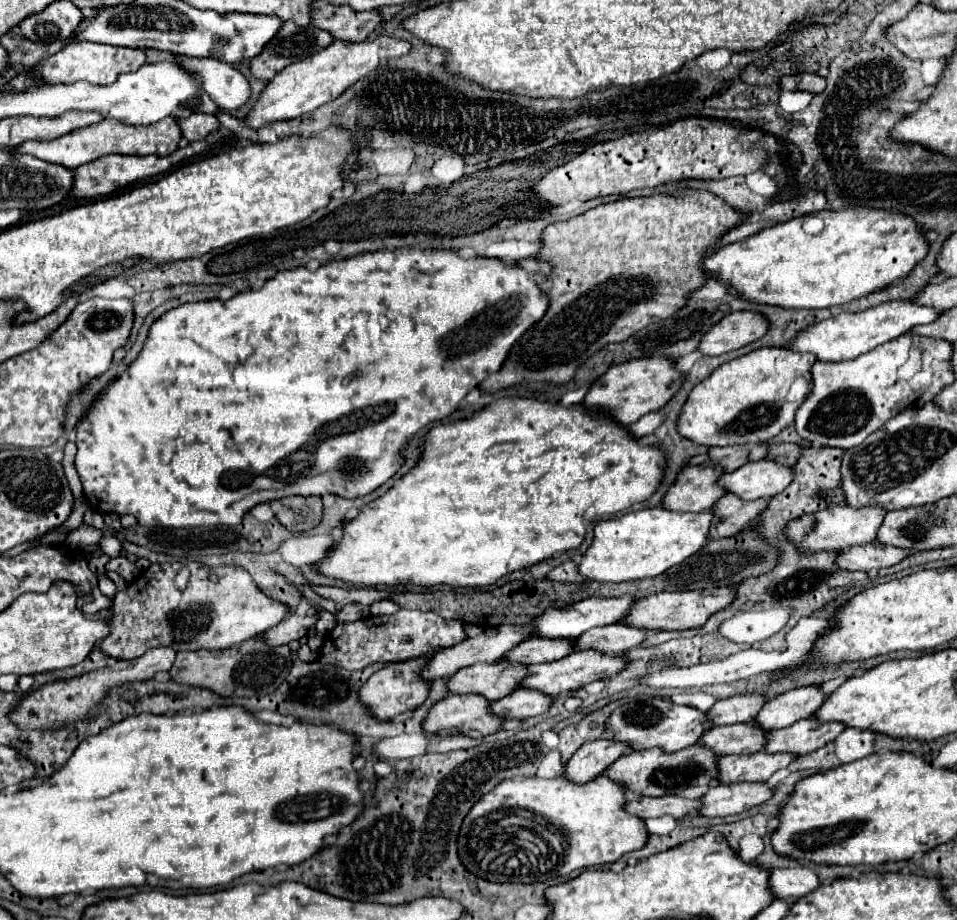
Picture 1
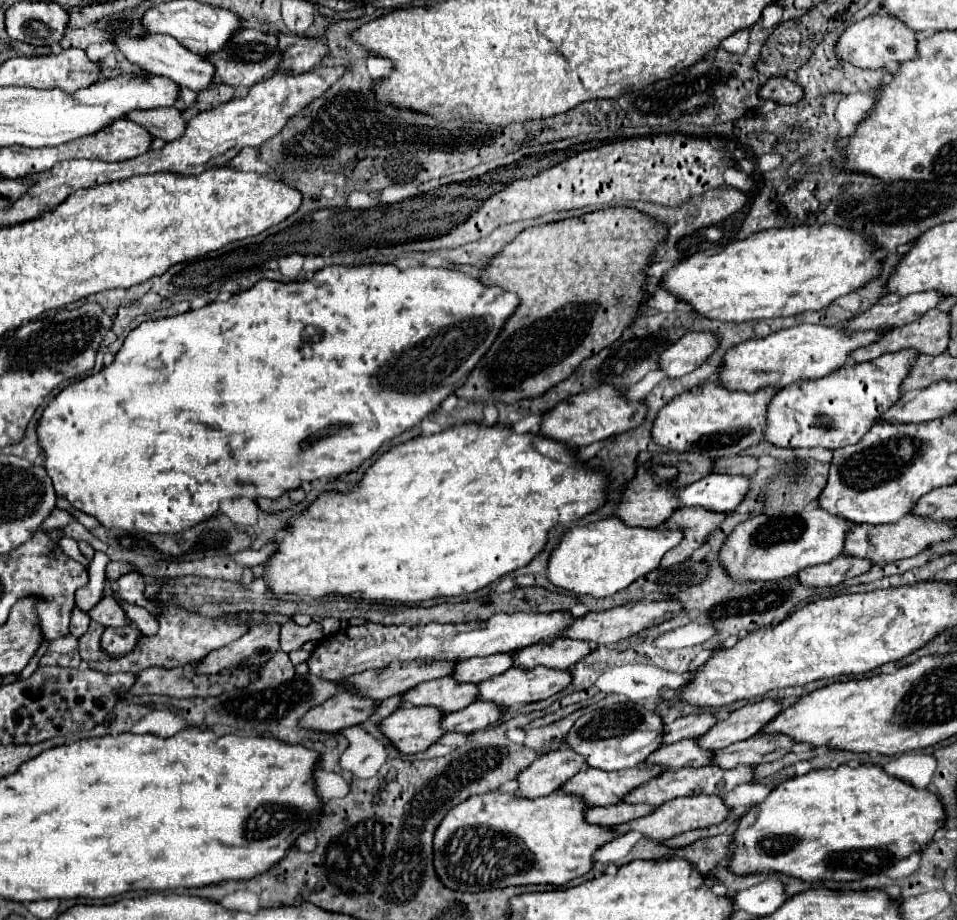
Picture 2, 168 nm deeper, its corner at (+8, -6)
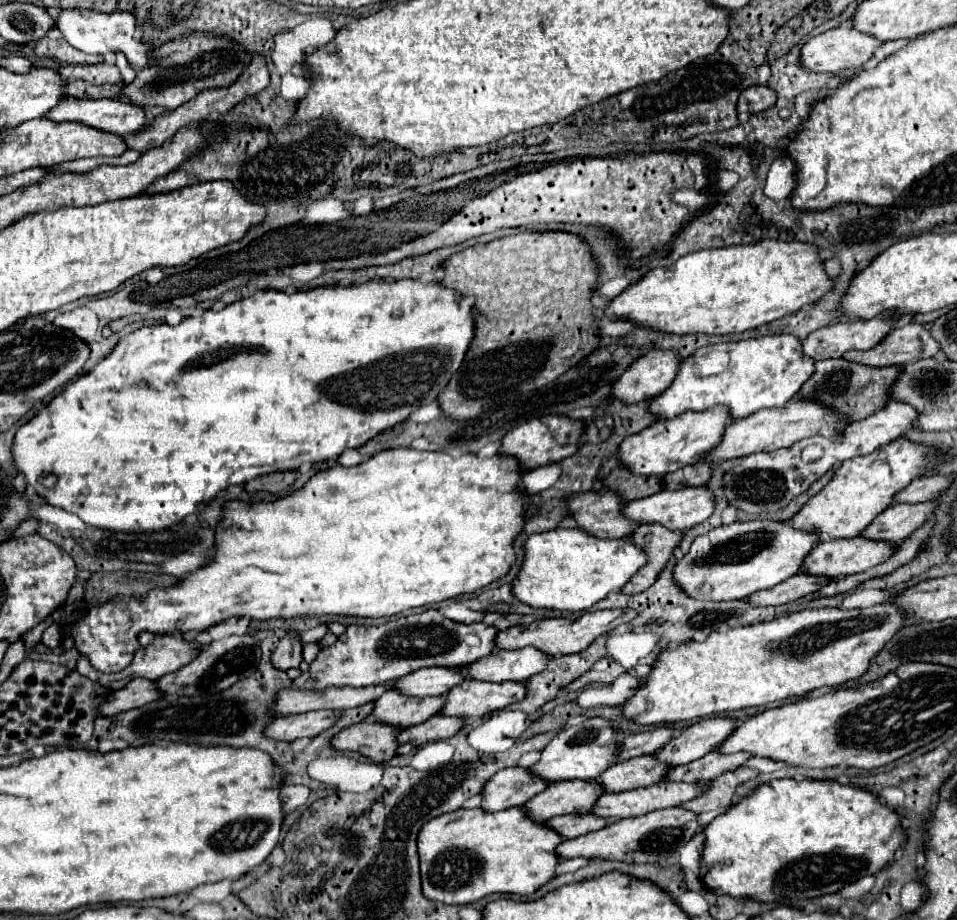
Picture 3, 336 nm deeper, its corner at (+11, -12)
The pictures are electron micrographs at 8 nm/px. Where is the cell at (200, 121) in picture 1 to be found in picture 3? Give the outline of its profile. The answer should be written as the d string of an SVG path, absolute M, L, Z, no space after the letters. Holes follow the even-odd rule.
M66 96L48 110L48 120L56 122L84 122L102 132L112 132L118 136L128 136L146 126L144 108L136 104L124 104L120 100L86 100Z

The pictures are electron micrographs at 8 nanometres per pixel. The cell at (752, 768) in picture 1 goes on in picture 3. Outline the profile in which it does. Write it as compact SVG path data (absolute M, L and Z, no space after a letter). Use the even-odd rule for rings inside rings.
M662 782L648 788L636 788L616 794L602 794L600 800L592 806L592 814L606 820L620 820L642 816L652 810L680 806L686 800L692 800L702 792L696 784L686 782Z

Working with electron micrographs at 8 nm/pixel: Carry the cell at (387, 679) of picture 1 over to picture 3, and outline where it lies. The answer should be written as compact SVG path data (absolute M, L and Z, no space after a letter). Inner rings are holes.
M314 710L308 714L290 714L274 718L268 728L264 728L264 736L272 740L296 740L296 738L312 738L322 730L330 728L338 720L334 710Z

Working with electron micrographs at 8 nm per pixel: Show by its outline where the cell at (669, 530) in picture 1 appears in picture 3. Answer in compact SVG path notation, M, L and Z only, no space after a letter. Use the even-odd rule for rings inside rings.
M558 526L548 532L532 534L524 542L524 562L510 590L518 602L532 608L578 612L588 610L610 592L618 592L644 564L644 552L632 542L600 540L578 528Z

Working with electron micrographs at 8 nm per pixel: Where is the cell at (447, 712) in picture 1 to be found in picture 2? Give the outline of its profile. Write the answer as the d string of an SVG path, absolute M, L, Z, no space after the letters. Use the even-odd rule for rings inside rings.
M401 706L381 722L381 730L403 754L415 754L437 744L439 738L447 734L447 730L443 730L443 716L445 714L441 710L435 710L433 706Z

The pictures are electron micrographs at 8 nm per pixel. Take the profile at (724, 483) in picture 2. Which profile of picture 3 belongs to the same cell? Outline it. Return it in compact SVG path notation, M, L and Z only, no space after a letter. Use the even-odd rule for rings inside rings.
M700 486L700 488L682 488L682 490L662 490L656 492L648 498L640 498L640 500L632 500L628 504L624 504L622 512L626 518L638 522L638 524L662 524L668 530L674 532L684 532L700 522L704 522L714 510L714 502L712 502L712 494ZM678 526L678 528L674 528Z

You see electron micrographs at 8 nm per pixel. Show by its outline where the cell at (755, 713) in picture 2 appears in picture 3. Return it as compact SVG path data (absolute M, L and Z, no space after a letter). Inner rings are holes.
M706 718L700 720L682 732L678 732L660 752L654 752L654 758L666 762L668 766L688 764L722 744L732 730L736 728L732 718Z

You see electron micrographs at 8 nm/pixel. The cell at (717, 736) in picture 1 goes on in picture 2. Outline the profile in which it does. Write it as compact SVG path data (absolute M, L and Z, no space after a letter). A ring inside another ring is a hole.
M679 740L669 746L661 746L647 762L659 764L667 770L677 770L683 766L705 766L711 764L711 754L713 750L703 750L697 740Z

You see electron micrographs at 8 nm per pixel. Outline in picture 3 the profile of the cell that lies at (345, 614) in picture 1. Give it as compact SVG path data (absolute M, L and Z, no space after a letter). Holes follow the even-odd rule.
M286 634L284 638L280 638L278 648L272 652L272 666L276 670L288 670L288 668L298 668L298 664L302 662L302 642L300 638L292 638L290 634Z

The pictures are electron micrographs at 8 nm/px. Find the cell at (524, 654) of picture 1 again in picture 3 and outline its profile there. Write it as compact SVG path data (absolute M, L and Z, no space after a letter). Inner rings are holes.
M422 668L394 680L394 690L408 696L444 696L452 686L460 684L460 680L464 680L464 676L460 676L456 668Z

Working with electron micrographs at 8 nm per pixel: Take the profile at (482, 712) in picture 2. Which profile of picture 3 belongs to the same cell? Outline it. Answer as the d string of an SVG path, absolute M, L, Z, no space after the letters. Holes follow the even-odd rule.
M432 716L432 720L426 720L424 724L416 724L412 728L400 730L396 736L398 744L412 744L412 746L422 746L426 742L436 742L436 740L446 740L454 736L462 728L464 720L460 718L450 718L450 716Z

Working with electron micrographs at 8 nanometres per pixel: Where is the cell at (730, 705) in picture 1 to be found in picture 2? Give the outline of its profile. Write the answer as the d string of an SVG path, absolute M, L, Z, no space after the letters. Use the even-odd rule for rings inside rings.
M699 712L699 714L689 714L683 718L677 718L671 724L665 724L665 736L663 744L673 744L683 738L699 738L701 734L707 734L711 726L715 726L717 718L709 712Z

